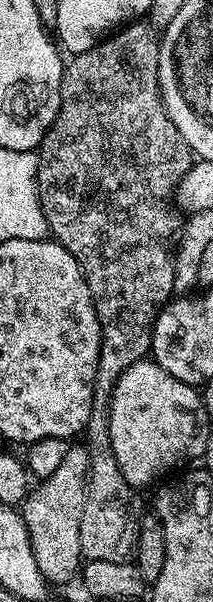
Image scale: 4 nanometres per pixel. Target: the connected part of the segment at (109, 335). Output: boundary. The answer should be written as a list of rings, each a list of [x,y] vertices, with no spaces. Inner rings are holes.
[[[137,20],[97,42],[94,48],[71,55],[62,76],[58,116],[40,141],[36,160],[36,187],[44,219],[51,237],[62,243],[66,252],[70,252],[80,265],[100,325],[92,411],[82,431],[83,445],[88,448],[88,495],[78,540],[80,553],[89,562],[127,562],[136,552],[142,517],[140,498],[136,495],[139,494],[137,487],[122,476],[122,468],[118,468],[118,460],[114,460],[108,405],[118,384],[118,376],[122,376],[130,364],[138,364],[149,357],[156,316],[173,297],[176,279],[174,247],[182,230],[182,214],[174,205],[174,195],[177,184],[190,172],[194,161],[192,150],[182,132],[174,128],[174,120],[170,120],[160,95],[160,40],[157,27]]]

